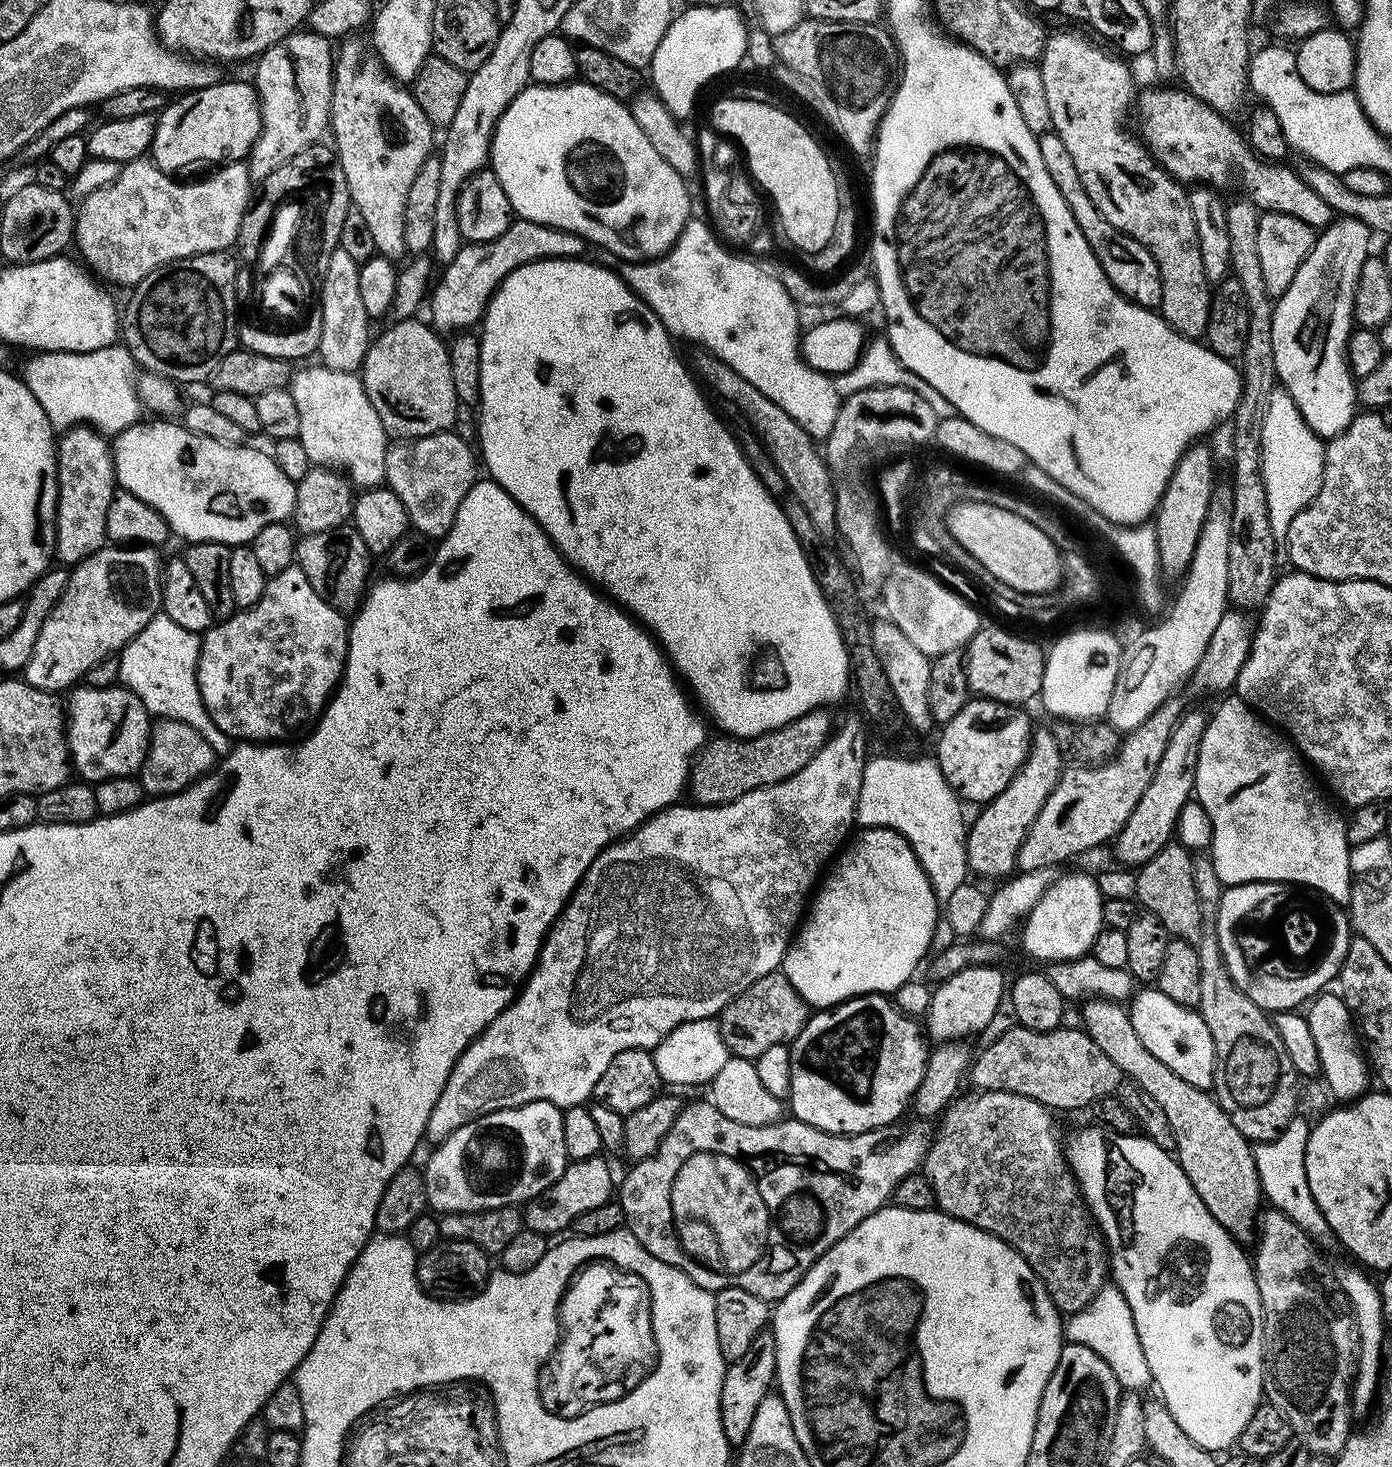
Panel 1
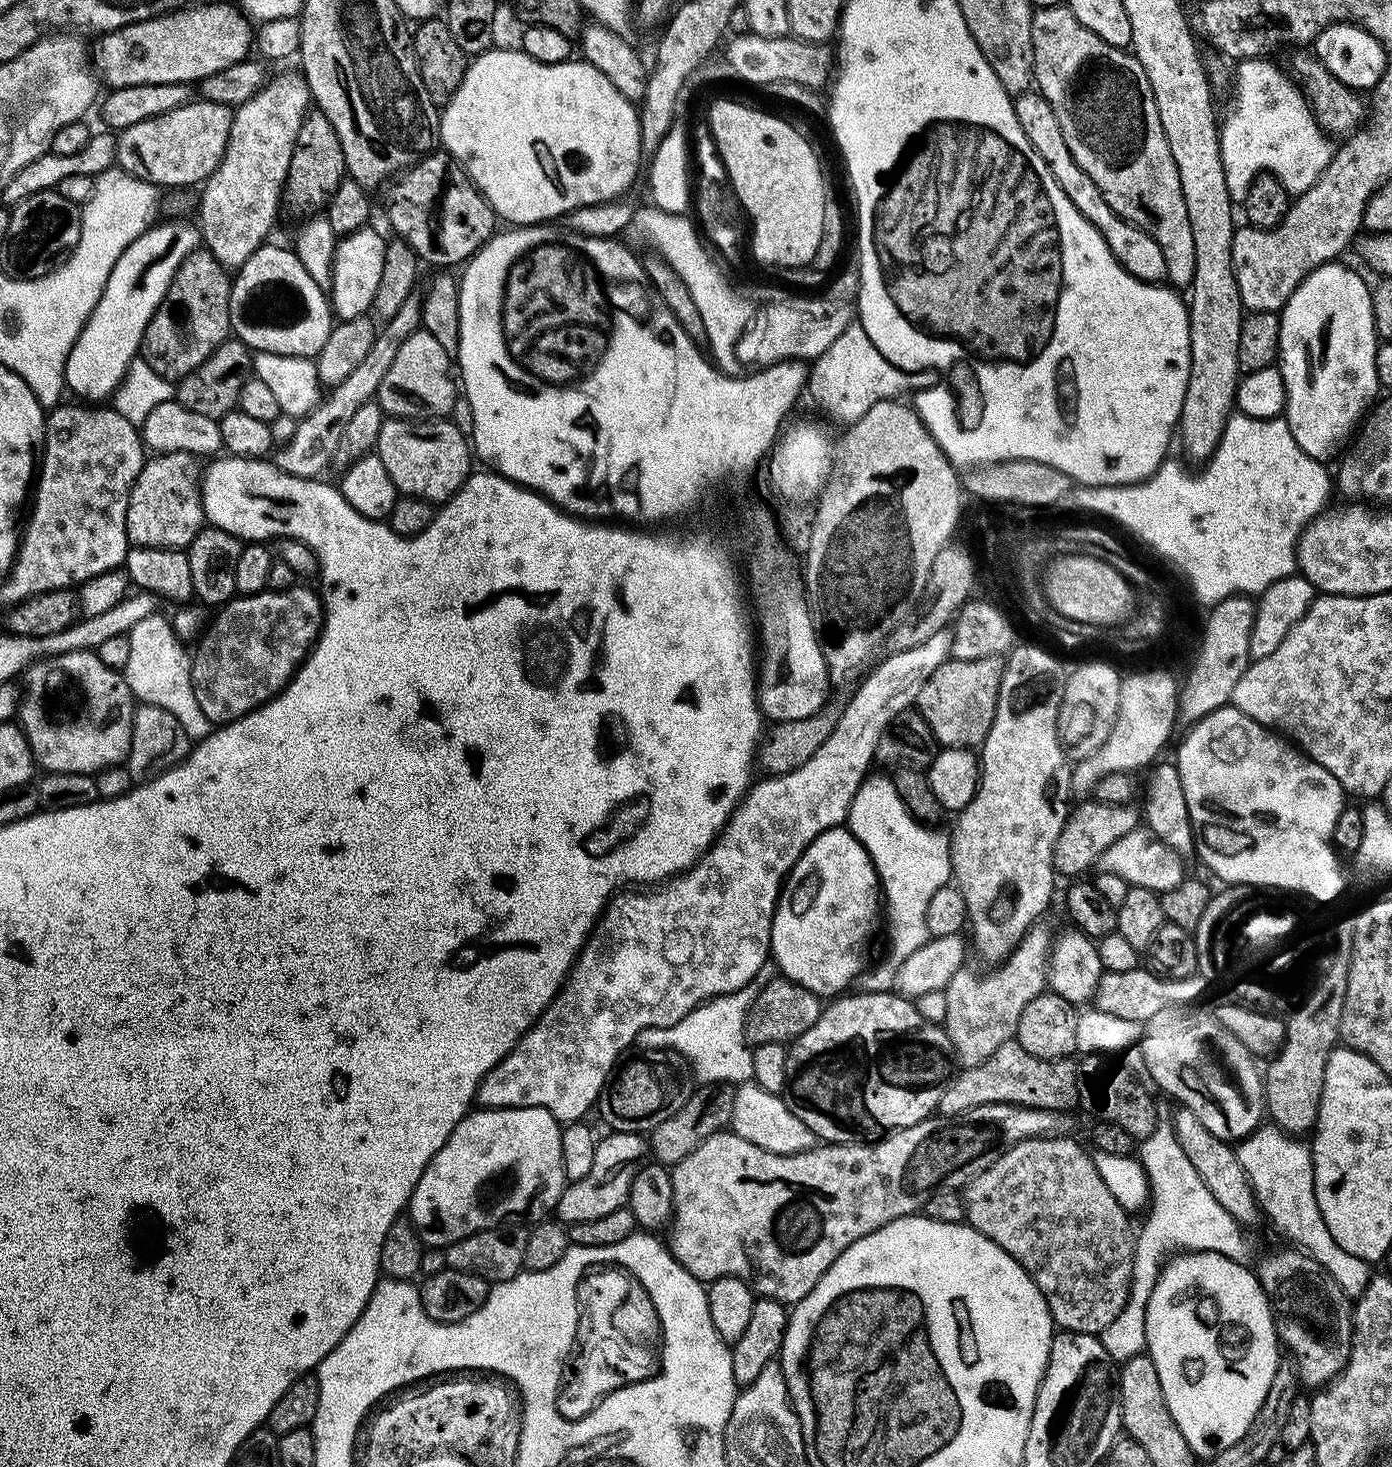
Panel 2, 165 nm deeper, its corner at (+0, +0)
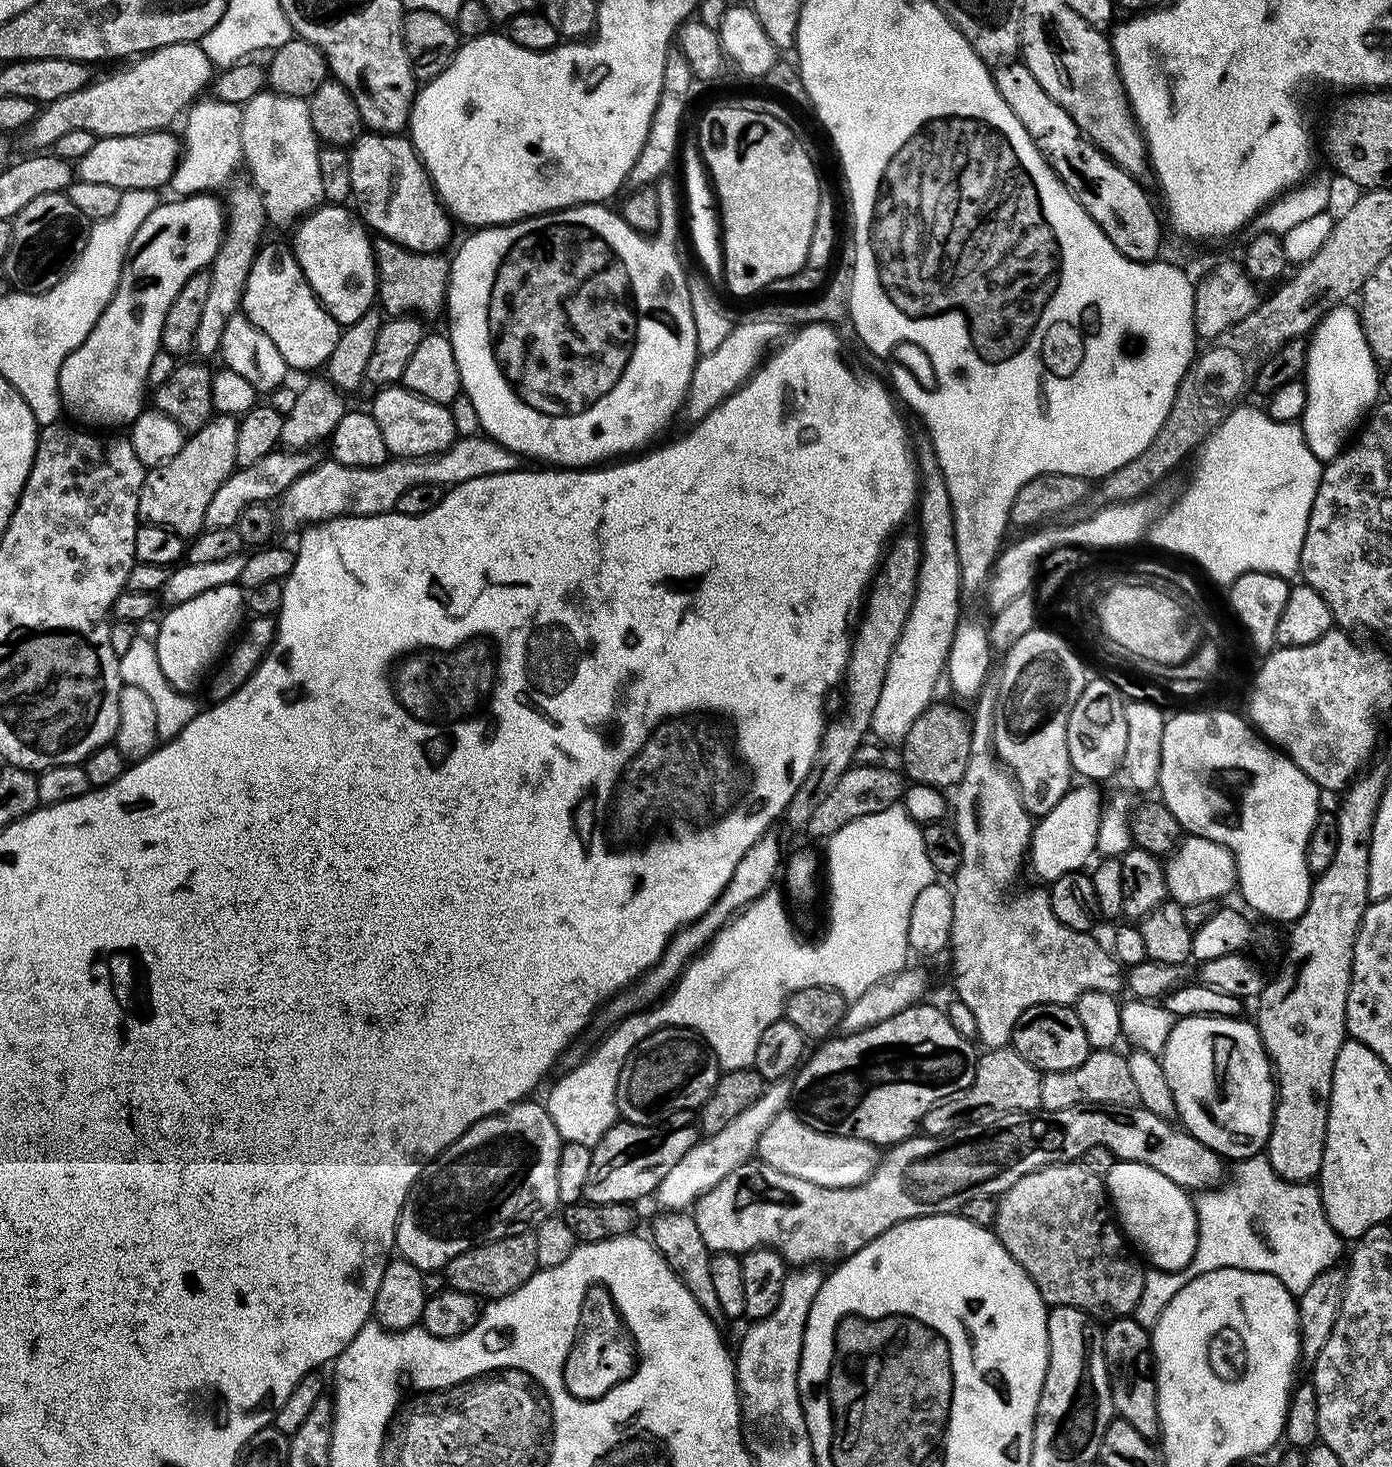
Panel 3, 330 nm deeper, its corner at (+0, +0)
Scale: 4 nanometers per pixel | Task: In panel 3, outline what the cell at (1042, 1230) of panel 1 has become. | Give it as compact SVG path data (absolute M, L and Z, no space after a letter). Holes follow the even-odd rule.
M1081 1162L1049 1164L1047 1168L1018 1178L1018 1182L1014 1182L1014 1186L1001 1192L997 1199L994 1231L1004 1249L1014 1258L1014 1262L1018 1262L1018 1266L1022 1266L1022 1270L1026 1270L1026 1274L1034 1282L1034 1286L1038 1286L1038 1294L1042 1294L1045 1304L1049 1306L1074 1306L1093 1318L1101 1318L1100 1316L1128 1318L1135 1313L1138 1302L1142 1298L1145 1269L1140 1269L1139 1262L1128 1253L1128 1248L1124 1245L1124 1242L1126 1243L1125 1237L1110 1215L1110 1208L1106 1203L1105 1181L1100 1174L1092 1172Z

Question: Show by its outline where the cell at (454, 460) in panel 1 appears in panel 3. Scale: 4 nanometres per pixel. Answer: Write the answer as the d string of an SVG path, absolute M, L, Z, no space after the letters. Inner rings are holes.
M384 386L377 392L380 393L372 400L370 415L378 422L389 457L420 460L424 456L439 456L456 443L458 437L451 407L416 396L403 386Z

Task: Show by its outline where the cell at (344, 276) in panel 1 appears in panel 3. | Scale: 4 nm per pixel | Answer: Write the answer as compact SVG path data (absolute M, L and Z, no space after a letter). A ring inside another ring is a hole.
M263 90L243 105L238 120L242 160L248 163L251 183L260 192L269 225L291 229L309 212L321 207L320 152L314 139L307 99Z

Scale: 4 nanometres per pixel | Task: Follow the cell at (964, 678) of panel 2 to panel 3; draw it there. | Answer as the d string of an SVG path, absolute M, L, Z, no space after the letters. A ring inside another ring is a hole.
M933 702L913 722L903 738L903 775L913 784L925 784L941 790L951 789L960 783L962 774L966 774L971 745L972 726L969 717L964 717L952 704Z

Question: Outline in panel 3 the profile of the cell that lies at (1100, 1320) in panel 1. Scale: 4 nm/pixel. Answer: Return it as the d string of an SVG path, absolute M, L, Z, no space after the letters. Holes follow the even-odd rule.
M1264 1154L1237 1161L1231 1167L1229 1178L1230 1183L1207 1189L1195 1197L1197 1244L1189 1264L1180 1270L1152 1268L1145 1273L1142 1298L1134 1313L1134 1318L1144 1328L1151 1330L1156 1327L1156 1319L1179 1290L1194 1278L1216 1269L1268 1273L1278 1278L1289 1293L1299 1296L1318 1274L1337 1265L1342 1238L1326 1218L1317 1185L1284 1180L1270 1166ZM1239 1196L1261 1196L1264 1200L1272 1200L1272 1204L1244 1209Z

